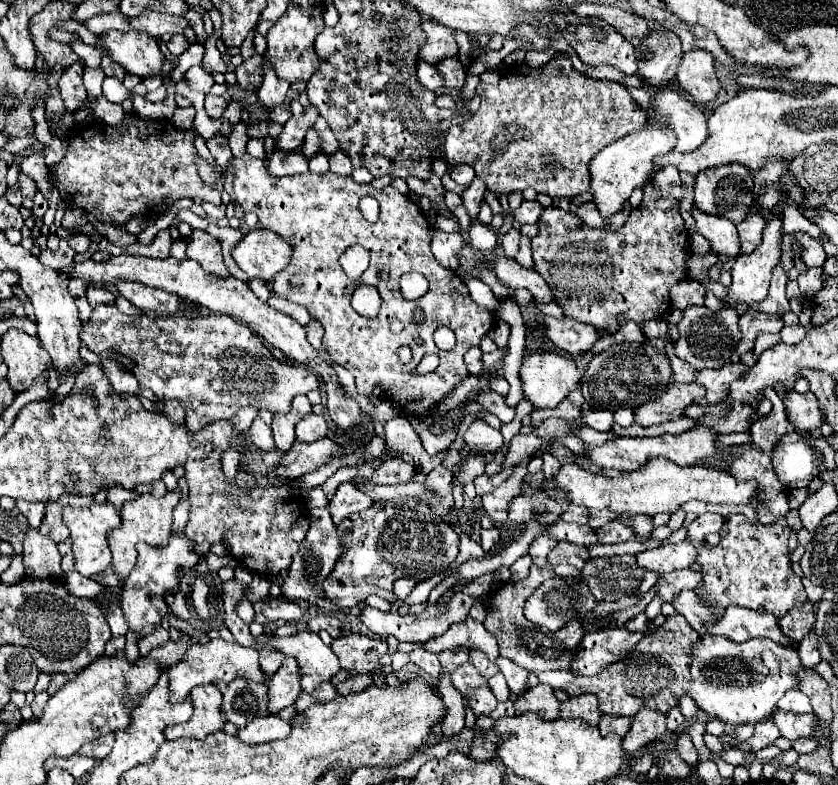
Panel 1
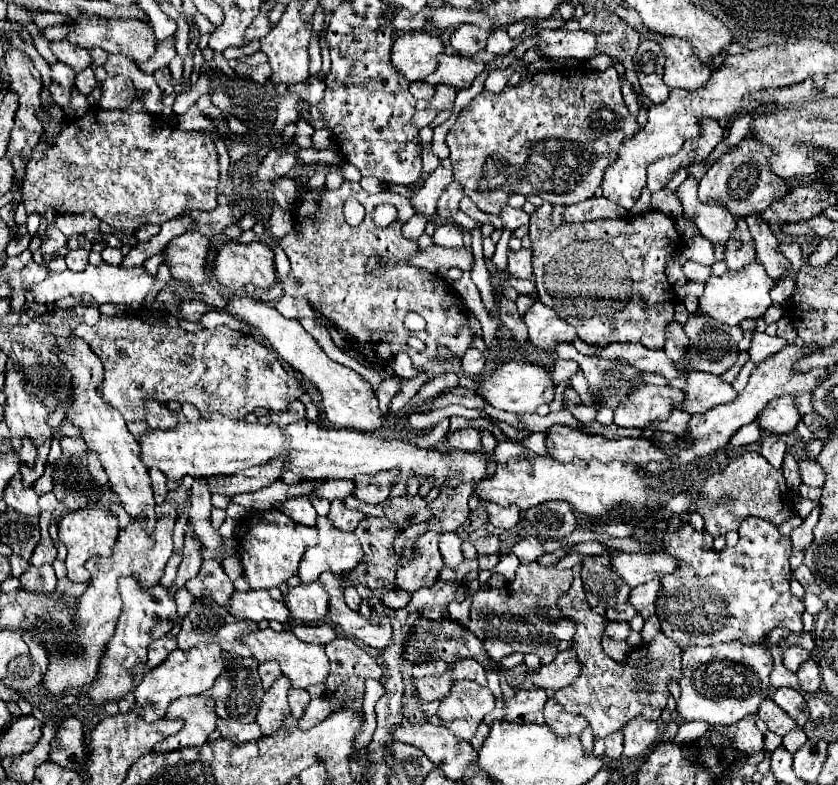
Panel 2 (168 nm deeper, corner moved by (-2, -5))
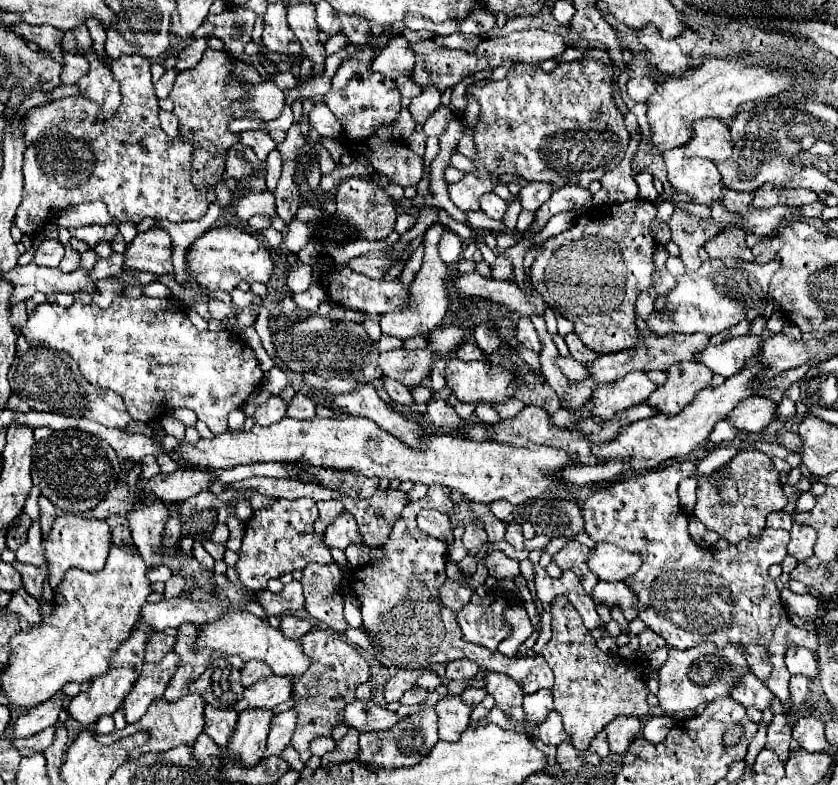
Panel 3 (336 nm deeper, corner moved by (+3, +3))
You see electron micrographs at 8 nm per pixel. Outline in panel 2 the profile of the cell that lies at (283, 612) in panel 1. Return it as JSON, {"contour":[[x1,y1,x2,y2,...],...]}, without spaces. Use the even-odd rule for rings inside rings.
{"contour":[[233,590,229,600,229,610,237,620,277,620,281,624,289,622,289,608,269,596,267,590]]}

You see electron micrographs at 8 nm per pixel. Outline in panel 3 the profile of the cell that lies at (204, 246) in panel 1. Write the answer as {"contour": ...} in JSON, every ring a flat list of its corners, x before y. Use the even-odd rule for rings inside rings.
{"contour":[[152,228,138,234,126,248,124,268,154,272,154,274,174,274,172,266,172,238,164,228]]}

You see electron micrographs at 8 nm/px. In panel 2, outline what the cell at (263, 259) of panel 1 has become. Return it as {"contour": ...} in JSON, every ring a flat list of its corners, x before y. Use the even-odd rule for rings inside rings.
{"contour":[[227,242,217,248,217,256,213,260,213,276,231,292,237,292,245,284,267,290,277,280,275,254,263,242]]}

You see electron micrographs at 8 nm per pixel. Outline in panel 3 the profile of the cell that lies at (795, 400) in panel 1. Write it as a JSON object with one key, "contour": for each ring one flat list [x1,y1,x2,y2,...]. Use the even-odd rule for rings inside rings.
{"contour":[[754,394,754,396,742,400,732,410,732,414,728,414,726,420,732,422,738,430,762,432,776,418,776,408,778,408,778,404,774,404,770,398]]}

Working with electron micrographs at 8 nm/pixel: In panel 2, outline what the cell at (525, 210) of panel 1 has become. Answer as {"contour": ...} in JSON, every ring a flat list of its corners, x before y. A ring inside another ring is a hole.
{"contour":[[505,206,505,210,501,210,501,220,503,220,503,228,507,230,517,230,523,224,529,224,529,214,525,214,523,210,515,210,511,206]]}

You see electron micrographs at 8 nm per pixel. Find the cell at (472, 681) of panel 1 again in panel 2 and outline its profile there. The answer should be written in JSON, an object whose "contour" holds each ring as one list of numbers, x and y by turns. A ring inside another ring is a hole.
{"contour":[[461,680,453,684,449,696,441,700,437,716,459,740,469,742,475,736,479,722,493,708,495,698,489,688,483,688,471,680]]}

